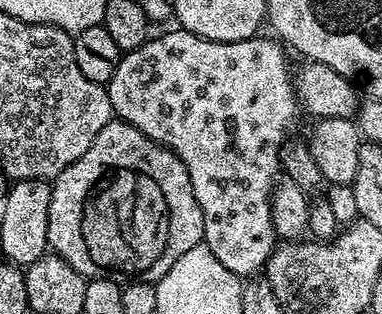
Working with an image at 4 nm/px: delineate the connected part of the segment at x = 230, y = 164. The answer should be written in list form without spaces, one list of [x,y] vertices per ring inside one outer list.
[[[177,27],[175,31],[164,32],[161,36],[156,37],[153,35],[136,49],[130,49],[121,55],[118,70],[114,70],[114,74],[106,86],[110,106],[119,119],[142,130],[142,134],[146,134],[146,138],[150,138],[161,148],[171,150],[186,166],[186,170],[190,174],[190,186],[194,190],[194,198],[198,198],[198,206],[202,210],[202,222],[204,223],[202,243],[210,250],[210,254],[214,254],[214,258],[218,258],[218,262],[222,262],[222,266],[226,266],[226,270],[230,270],[235,276],[241,278],[252,278],[255,277],[252,276],[255,272],[263,273],[265,271],[268,260],[272,256],[272,250],[278,243],[278,237],[272,225],[272,190],[282,172],[280,157],[286,144],[284,139],[287,138],[288,131],[295,126],[296,112],[298,113],[294,72],[293,69],[288,69],[289,53],[286,51],[285,45],[275,39],[272,41],[253,38],[227,44],[195,36],[182,27]]]

